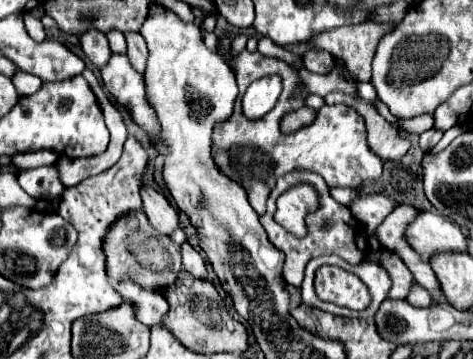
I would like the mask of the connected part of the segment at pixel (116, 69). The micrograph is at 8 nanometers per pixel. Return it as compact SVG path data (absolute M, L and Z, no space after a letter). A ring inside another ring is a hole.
M113 55L109 63L101 69L101 77L107 91L117 99L117 103L131 113L133 121L141 129L145 129L151 139L155 139L159 123L155 111L147 103L143 75L129 65L129 59L125 55Z

